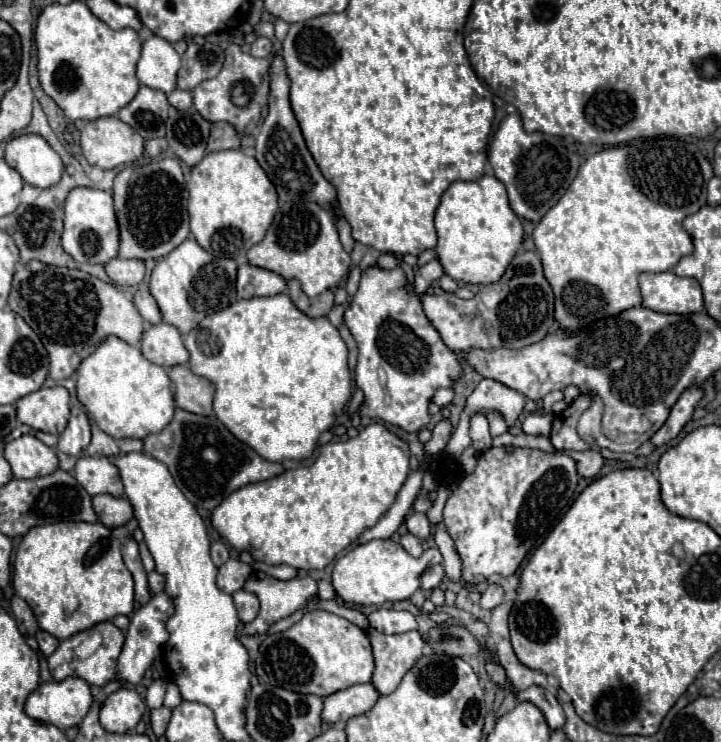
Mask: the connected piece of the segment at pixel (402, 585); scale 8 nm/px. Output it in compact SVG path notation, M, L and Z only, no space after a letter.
M373 539L365 545L351 547L333 567L333 587L337 595L345 601L359 605L383 605L387 601L409 599L419 589L419 577L431 565L441 563L441 553L437 547L423 551L421 557L411 557L393 539Z

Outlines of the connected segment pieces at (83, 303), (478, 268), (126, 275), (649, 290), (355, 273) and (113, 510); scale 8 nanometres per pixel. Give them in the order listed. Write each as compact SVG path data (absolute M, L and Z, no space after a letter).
M37 261L17 269L9 307L21 315L37 335L41 335L41 341L49 351L49 377L53 381L71 377L79 363L87 359L109 335L119 337L129 345L137 345L147 327L133 301L115 285L79 269L49 267Z
M483 175L477 181L455 181L449 185L449 189L443 193L441 203L435 213L435 229L439 243L435 247L437 259L441 261L445 273L453 277L455 281L465 281L473 285L489 285L501 279L505 273L505 267L511 263L515 253L519 251L523 243L523 227L519 217L513 213L509 207L507 191L505 185L493 177L493 175Z
M113 259L105 265L105 273L117 287L135 287L145 277L145 263L139 259Z
M671 271L665 273L641 273L639 287L643 305L659 313L703 313L703 293L693 277L677 277Z
M354 267L349 273L348 280L345 286L349 297L353 297L357 292L360 278L361 270L359 269L359 267Z
M95 495L93 509L97 513L97 519L109 529L123 527L133 517L131 503L113 495Z

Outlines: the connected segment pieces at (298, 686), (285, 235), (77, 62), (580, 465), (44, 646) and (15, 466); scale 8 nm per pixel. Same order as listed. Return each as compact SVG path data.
M313 609L287 631L265 637L255 659L255 673L261 683L327 697L355 683L371 681L373 653L363 629L329 611Z
M313 201L281 205L265 239L249 249L247 259L257 267L277 271L285 279L299 279L301 289L309 297L315 297L327 289L337 289L351 267L351 257L339 241L331 213Z
M85 1L45 7L37 21L35 41L39 49L41 87L71 121L117 115L137 95L139 81L135 67L141 55L137 31L111 29L89 11Z
M593 449L587 451L559 450L557 452L566 453L569 457L573 457L573 461L577 463L577 473L581 477L593 479L603 467L601 453Z
M39 631L37 635L35 635L35 639L37 639L37 643L39 643L39 649L49 657L55 649L57 649L57 645L59 645L59 641L53 637L53 635L49 635L49 633L45 633L45 631Z
M27 433L19 439L7 443L5 459L9 459L13 475L17 479L35 479L51 475L59 469L59 459L53 447L39 441L35 435Z

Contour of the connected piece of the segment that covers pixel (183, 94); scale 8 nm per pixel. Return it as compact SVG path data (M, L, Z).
M183 89L171 91L171 93L167 95L167 99L169 99L169 103L171 103L175 109L179 109L179 111L185 111L185 109L189 109L189 107L193 105L191 91L183 91Z

